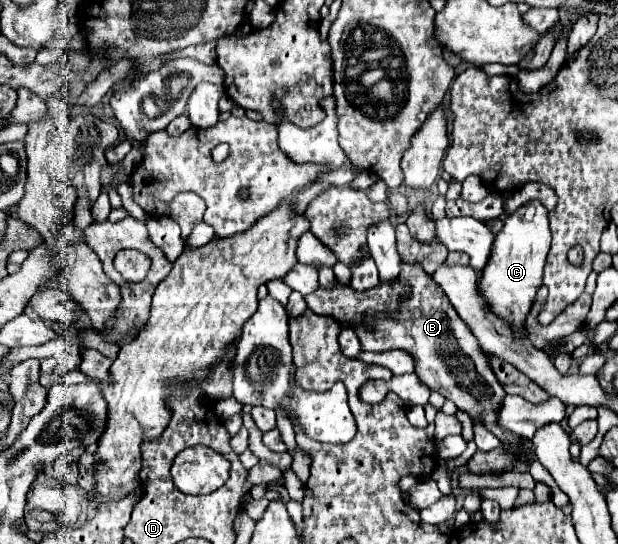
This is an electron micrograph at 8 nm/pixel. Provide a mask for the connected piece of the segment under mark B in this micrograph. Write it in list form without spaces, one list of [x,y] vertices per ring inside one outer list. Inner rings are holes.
[[[402,262],[402,276],[396,284],[380,284],[366,292],[354,292],[350,286],[340,284],[336,284],[334,290],[320,288],[318,292],[306,296],[306,304],[318,316],[332,316],[344,324],[356,326],[356,336],[362,344],[362,350],[386,352],[402,348],[410,352],[416,362],[418,378],[430,390],[442,392],[444,398],[452,400],[472,420],[480,420],[502,442],[506,450],[514,452],[520,462],[532,464],[536,460],[534,454],[524,454],[520,436],[498,426],[498,410],[506,392],[498,384],[494,372],[490,372],[490,364],[486,364],[486,356],[480,350],[478,340],[468,330],[464,320],[456,314],[444,290],[434,282],[430,274],[422,270],[422,266]],[[380,294],[386,294],[382,312]],[[366,326],[370,326],[372,330],[366,330]]]

